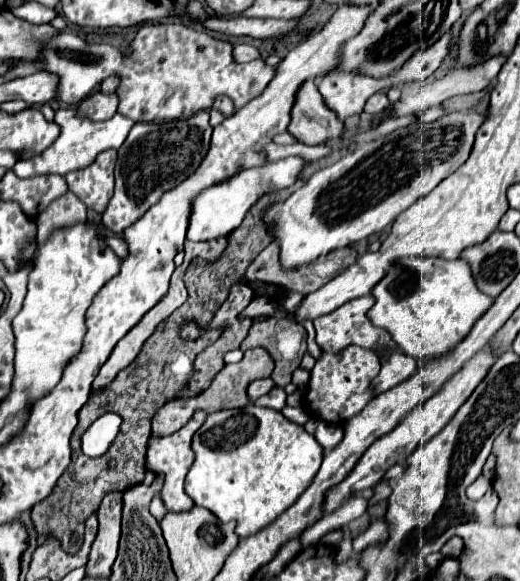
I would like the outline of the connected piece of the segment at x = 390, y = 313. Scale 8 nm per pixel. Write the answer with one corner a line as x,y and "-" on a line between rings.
401,258
375,286
373,296
375,306
369,310
371,322
385,328
397,342
397,348
421,364
453,352
467,338
475,320
495,302
475,286
471,268
463,258

